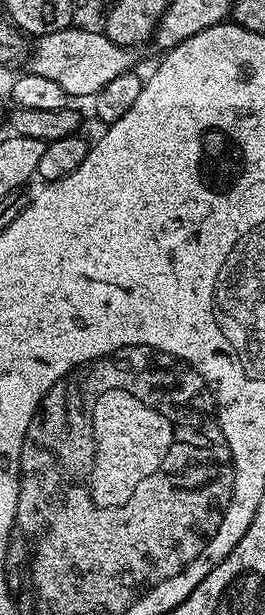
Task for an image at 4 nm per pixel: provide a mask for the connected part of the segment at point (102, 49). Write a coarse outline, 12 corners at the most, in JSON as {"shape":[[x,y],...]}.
{"shape":[[71,26],[37,37],[28,71],[93,98],[134,48]]}

